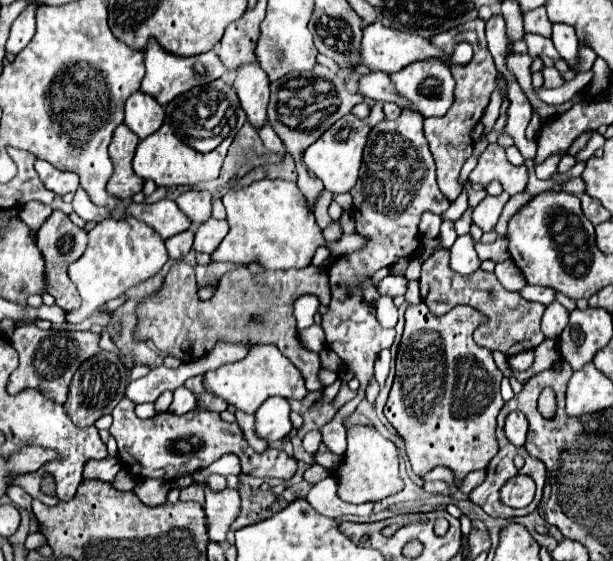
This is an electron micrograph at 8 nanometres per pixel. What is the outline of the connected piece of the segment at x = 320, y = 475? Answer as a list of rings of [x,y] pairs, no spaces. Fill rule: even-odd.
[[[314,464],[305,471],[303,477],[306,481],[314,485],[329,475],[329,470],[318,464]]]

